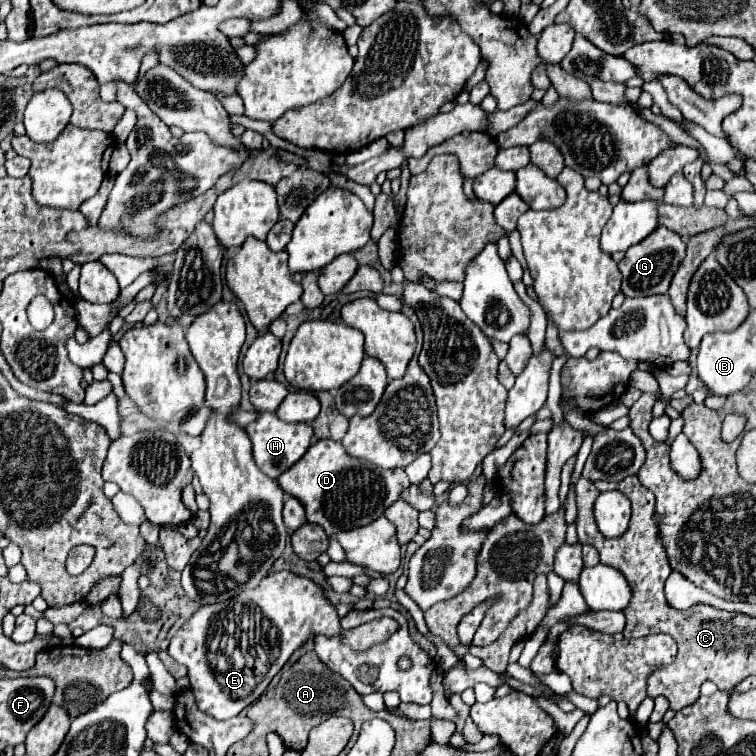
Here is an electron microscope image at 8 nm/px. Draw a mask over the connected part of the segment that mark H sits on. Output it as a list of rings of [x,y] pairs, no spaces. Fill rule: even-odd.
[[[258,413],[258,417],[248,423],[246,433],[252,441],[252,457],[256,465],[272,479],[278,479],[284,471],[288,471],[310,447],[312,427],[306,423],[286,423],[276,417],[276,413]]]

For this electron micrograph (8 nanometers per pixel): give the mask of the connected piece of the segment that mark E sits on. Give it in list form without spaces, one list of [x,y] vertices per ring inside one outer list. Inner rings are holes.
[[[278,571],[262,579],[256,589],[242,591],[226,603],[200,607],[170,639],[168,653],[188,667],[190,687],[198,709],[216,719],[230,719],[264,693],[290,655],[310,637],[340,637],[344,645],[364,653],[386,641],[398,627],[398,621],[380,617],[354,629],[342,629],[336,607],[316,581],[292,571]]]

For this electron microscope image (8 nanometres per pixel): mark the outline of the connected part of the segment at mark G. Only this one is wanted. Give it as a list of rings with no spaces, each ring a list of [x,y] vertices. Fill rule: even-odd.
[[[656,227],[642,243],[630,247],[624,255],[624,259],[618,263],[624,281],[622,281],[622,293],[626,297],[644,297],[644,295],[654,295],[654,293],[668,293],[670,281],[674,277],[674,271],[686,257],[686,243],[684,239],[668,229],[668,227]]]

